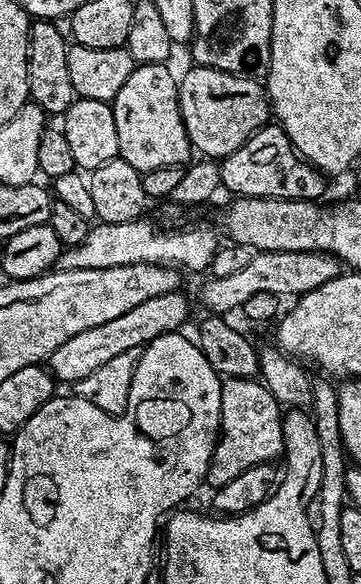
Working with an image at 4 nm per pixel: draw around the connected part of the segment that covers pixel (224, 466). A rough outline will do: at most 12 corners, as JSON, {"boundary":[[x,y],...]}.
{"boundary":[[225,377],[207,484],[261,464],[282,406],[259,380]]}

